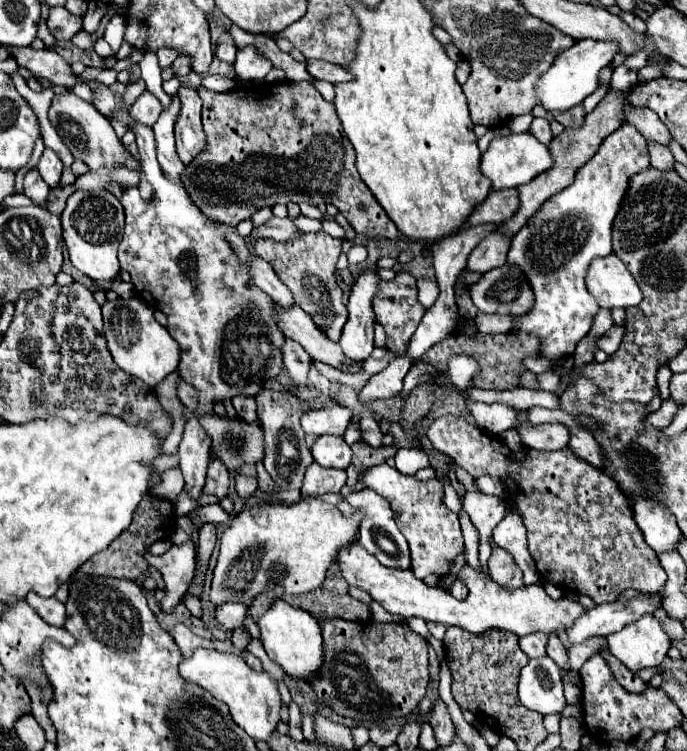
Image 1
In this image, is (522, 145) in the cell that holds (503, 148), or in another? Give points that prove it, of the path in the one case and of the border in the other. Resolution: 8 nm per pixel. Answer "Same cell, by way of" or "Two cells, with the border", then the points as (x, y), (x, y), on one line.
Same cell, by way of (502, 142)

